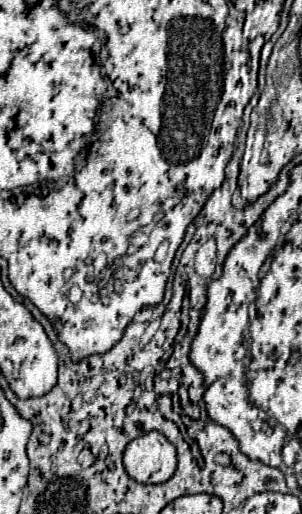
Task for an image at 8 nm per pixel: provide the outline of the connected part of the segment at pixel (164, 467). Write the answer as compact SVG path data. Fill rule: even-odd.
M150 431L124 451L126 473L144 485L158 485L172 477L176 471L176 447L158 431Z

